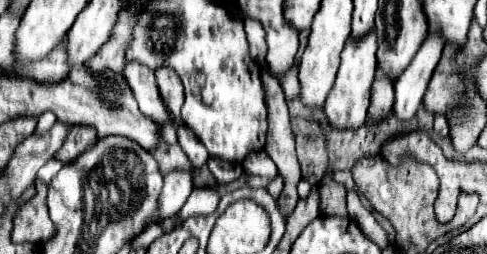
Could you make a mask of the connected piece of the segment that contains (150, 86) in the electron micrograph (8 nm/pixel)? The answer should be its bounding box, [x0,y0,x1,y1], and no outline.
[124,62,180,128]

